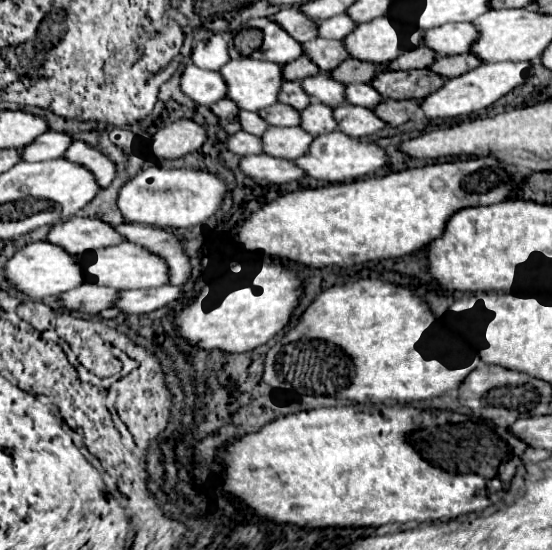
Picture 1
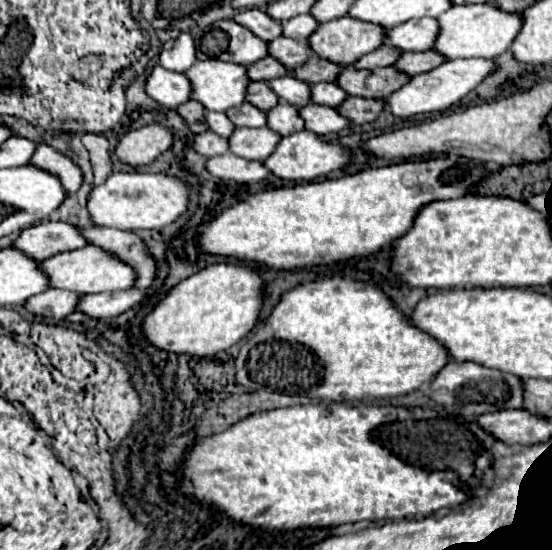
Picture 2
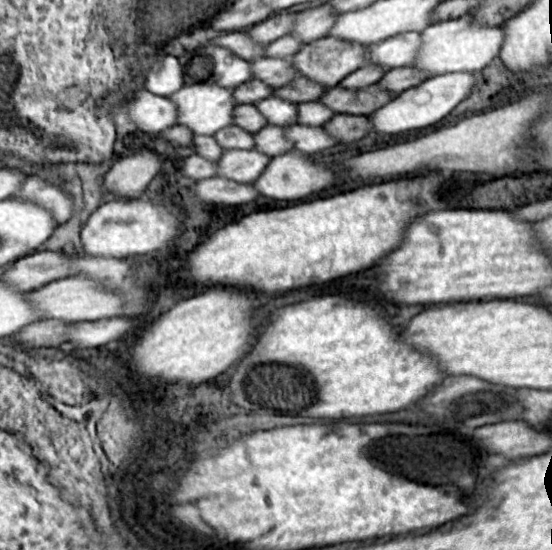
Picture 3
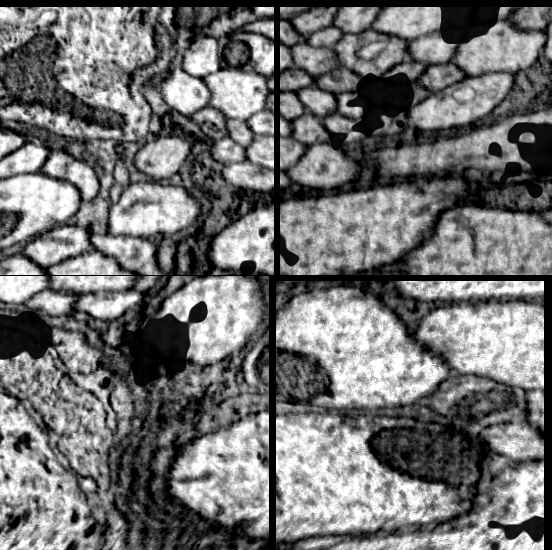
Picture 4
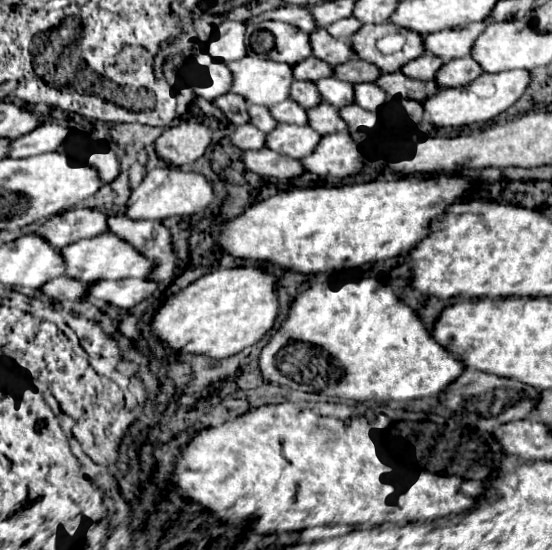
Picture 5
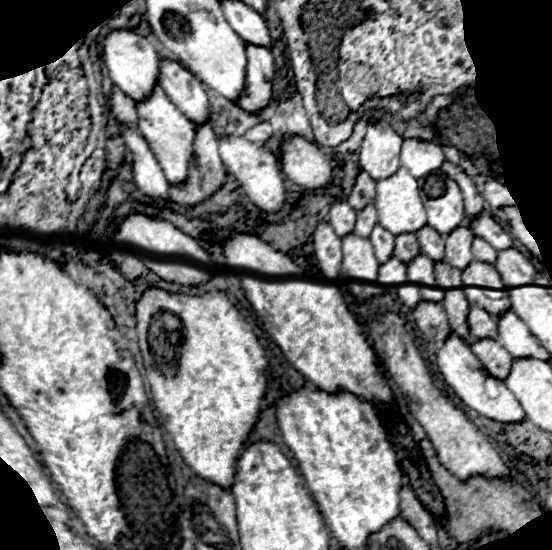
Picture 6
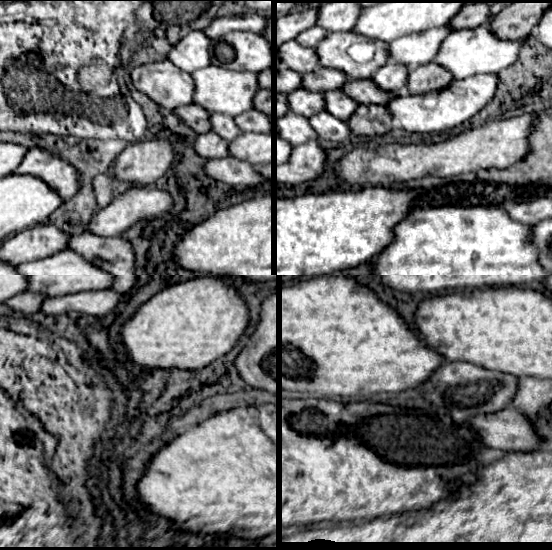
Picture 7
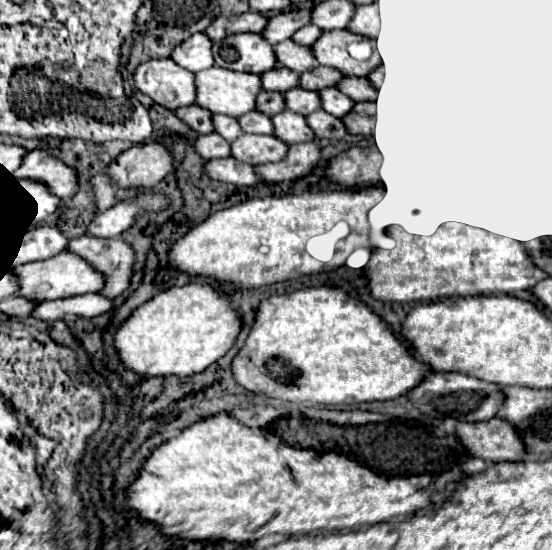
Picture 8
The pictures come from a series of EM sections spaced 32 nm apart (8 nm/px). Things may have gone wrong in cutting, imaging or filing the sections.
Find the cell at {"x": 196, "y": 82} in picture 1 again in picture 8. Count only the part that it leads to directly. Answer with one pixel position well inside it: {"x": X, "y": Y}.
{"x": 166, "y": 83}

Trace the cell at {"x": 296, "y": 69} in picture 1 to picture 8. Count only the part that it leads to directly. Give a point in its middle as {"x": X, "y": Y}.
{"x": 281, "y": 80}

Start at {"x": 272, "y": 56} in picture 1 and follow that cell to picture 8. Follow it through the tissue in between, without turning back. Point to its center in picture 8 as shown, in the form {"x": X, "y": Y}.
{"x": 257, "y": 56}

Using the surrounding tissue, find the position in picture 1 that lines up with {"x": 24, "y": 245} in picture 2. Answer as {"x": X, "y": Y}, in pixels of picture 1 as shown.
{"x": 51, "y": 241}

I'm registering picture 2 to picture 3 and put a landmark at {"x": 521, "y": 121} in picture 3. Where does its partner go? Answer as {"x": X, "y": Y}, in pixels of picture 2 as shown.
{"x": 531, "y": 110}

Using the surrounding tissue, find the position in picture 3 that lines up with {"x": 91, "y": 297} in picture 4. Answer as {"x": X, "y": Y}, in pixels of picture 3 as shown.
{"x": 72, "y": 327}

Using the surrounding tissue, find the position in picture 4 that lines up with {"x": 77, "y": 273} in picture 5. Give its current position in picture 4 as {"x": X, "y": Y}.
{"x": 52, "y": 288}

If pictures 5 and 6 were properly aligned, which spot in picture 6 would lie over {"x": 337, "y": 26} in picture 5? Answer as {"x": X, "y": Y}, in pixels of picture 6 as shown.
{"x": 484, "y": 246}

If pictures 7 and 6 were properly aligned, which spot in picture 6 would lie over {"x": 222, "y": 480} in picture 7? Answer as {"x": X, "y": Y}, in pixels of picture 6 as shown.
{"x": 35, "y": 323}

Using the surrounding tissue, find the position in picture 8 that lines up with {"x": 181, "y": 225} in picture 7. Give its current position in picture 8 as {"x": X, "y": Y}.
{"x": 187, "y": 225}

